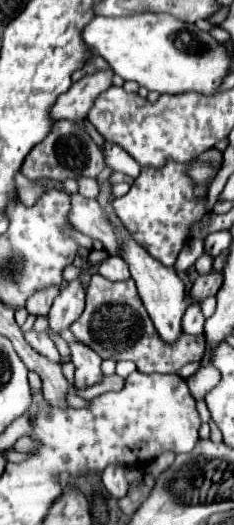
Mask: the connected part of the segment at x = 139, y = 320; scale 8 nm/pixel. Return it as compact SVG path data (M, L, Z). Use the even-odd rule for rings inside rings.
M98 273L90 277L88 289L86 289L84 317L76 319L70 325L70 331L74 333L76 339L92 347L102 359L134 361L138 371L142 373L176 373L186 363L202 361L204 349L206 349L202 335L198 337L182 335L182 339L178 339L174 347L166 347L166 343L162 343L156 333L156 343L154 343L154 325L138 297L136 283L132 279L114 283L114 281L102 279ZM90 319L92 319L92 327L90 327Z

